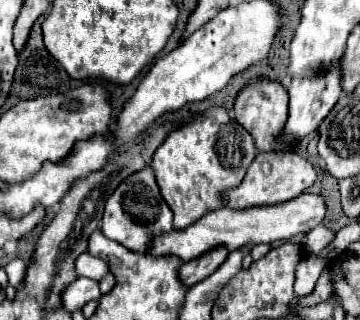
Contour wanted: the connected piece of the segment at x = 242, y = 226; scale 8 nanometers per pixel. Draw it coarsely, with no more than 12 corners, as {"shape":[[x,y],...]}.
{"shape":[[324,199],[206,213],[162,233],[154,257],[192,261],[210,249],[306,235],[324,219]]}

